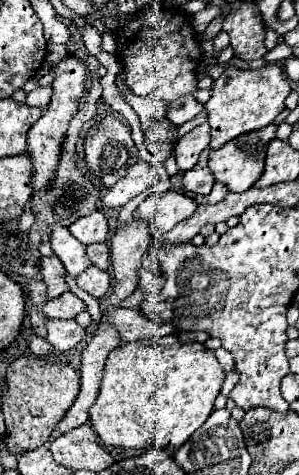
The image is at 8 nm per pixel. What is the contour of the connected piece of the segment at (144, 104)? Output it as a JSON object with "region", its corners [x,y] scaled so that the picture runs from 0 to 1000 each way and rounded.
{"region":[[[438,189],[418,194],[411,211],[458,236],[458,244],[465,244],[465,253],[472,253],[478,278],[485,278],[525,248],[552,248],[552,240],[559,240],[559,215],[512,211],[512,206],[472,206],[472,202],[445,198]]]}

